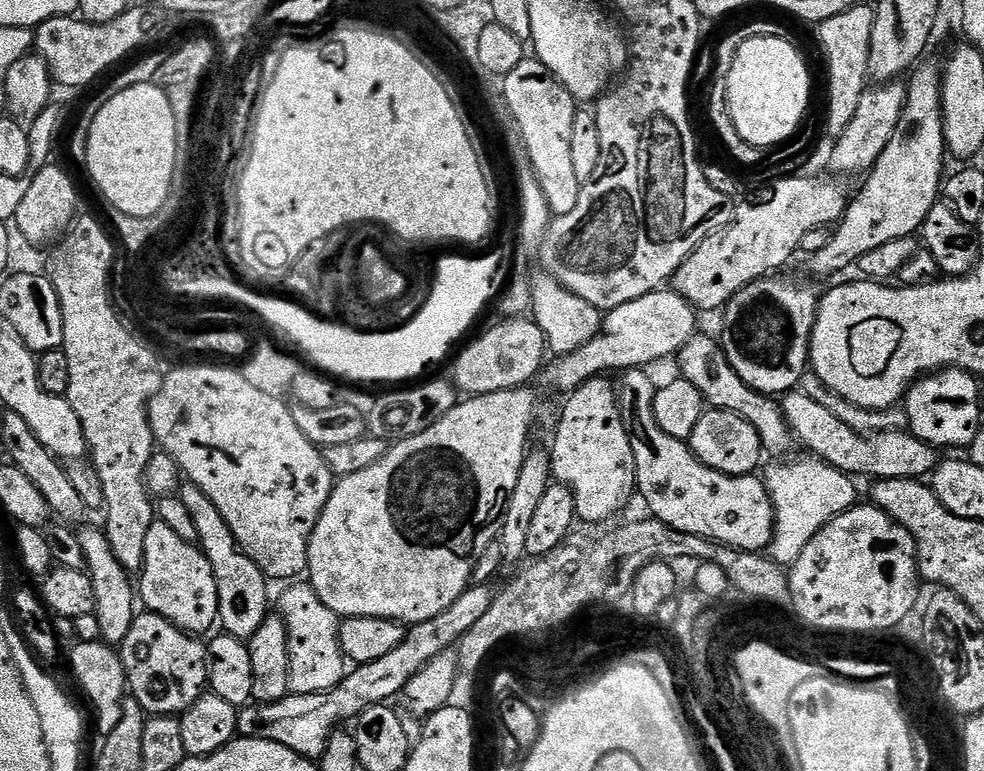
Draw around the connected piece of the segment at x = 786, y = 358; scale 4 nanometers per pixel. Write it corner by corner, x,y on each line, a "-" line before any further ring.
772,274
738,290
738,294
734,294
734,298
730,298
730,302
722,309
724,333
718,336
734,374
738,374
746,386
773,398
793,391
804,373
809,371
812,331
816,325
818,307
818,292
812,288
803,288
792,280
779,280
780,278
779,275

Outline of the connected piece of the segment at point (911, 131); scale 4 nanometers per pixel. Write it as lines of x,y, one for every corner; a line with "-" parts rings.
932,64
919,68
911,73
912,82
907,85
908,101
894,138
886,150
882,150
871,172
867,173
865,180
868,181
861,186
860,193
851,197
835,225
830,242
826,242
826,250
818,250
807,257
808,268
814,275
836,276
851,264
853,267
862,254
870,254
870,250
886,242
894,242
894,238
915,237
926,214
930,214
932,207
941,199
946,161
944,119
940,113
942,72

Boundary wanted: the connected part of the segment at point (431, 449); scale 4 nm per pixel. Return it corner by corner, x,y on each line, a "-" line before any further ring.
532,386
511,388
494,394
468,396
453,406
450,414
438,418
434,426
422,430
422,434
414,434
414,438
395,441
389,447
388,453
378,462
374,462
374,466
366,466
366,470
350,474
345,480
339,481
333,487
308,543
306,580
316,591
318,598
322,598
322,602
326,602
326,606
330,606
330,610
334,610
341,618
350,616
386,618
405,626
426,622
442,614
442,610
454,606
454,602
458,602
460,595
472,584
474,566
478,558
482,558
482,550
497,543
504,512
510,502
510,494
514,494
514,486
518,486
518,474
522,474
522,462
530,448
528,435
532,432
532,419
535,416
536,392

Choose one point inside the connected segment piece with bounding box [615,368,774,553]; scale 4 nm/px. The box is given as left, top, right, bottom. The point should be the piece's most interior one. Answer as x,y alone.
683,493

